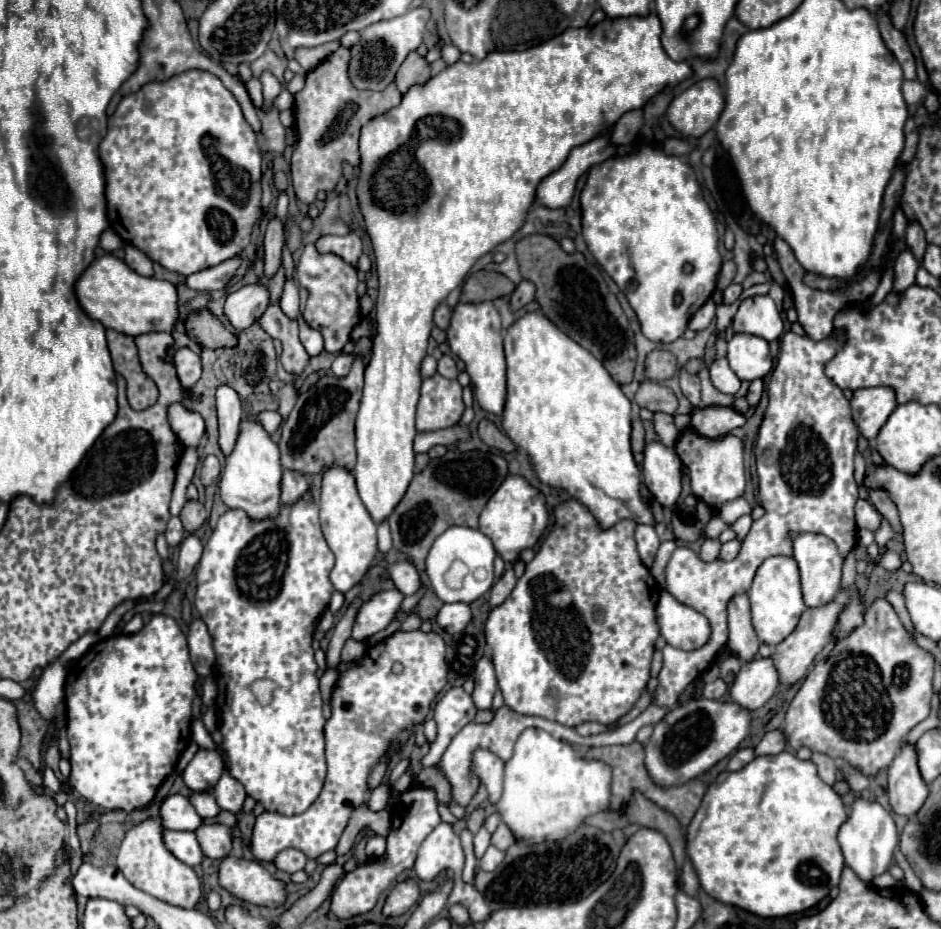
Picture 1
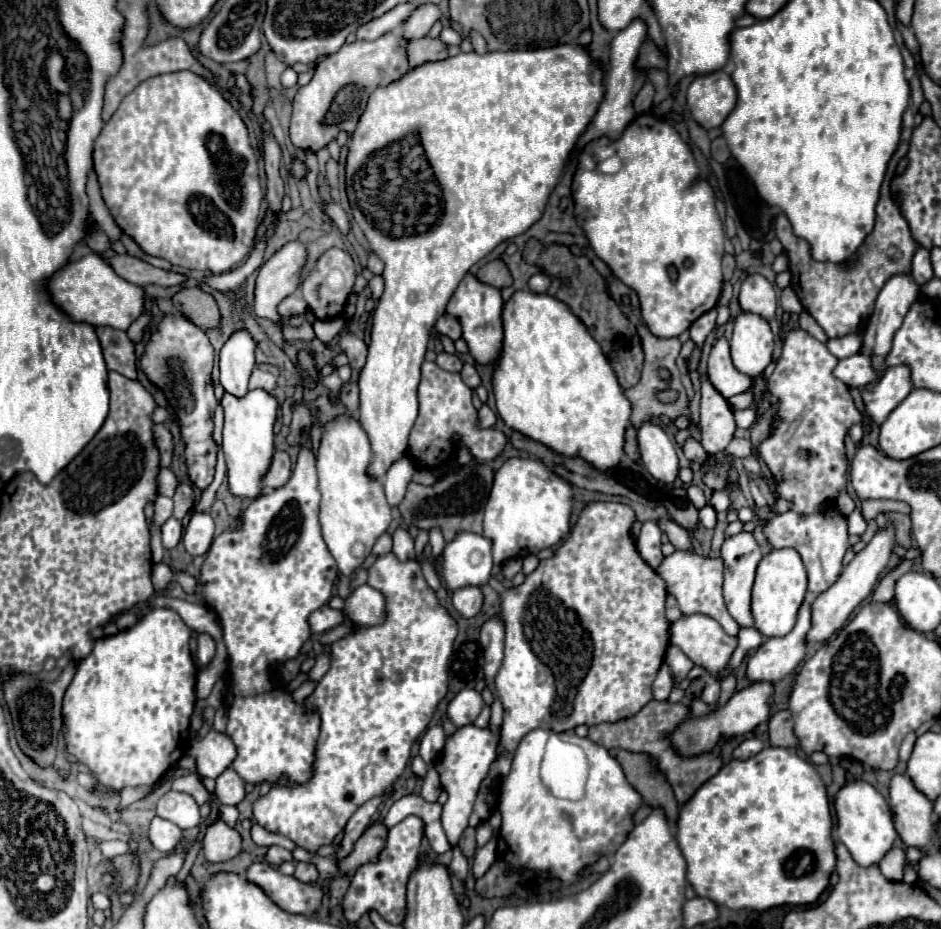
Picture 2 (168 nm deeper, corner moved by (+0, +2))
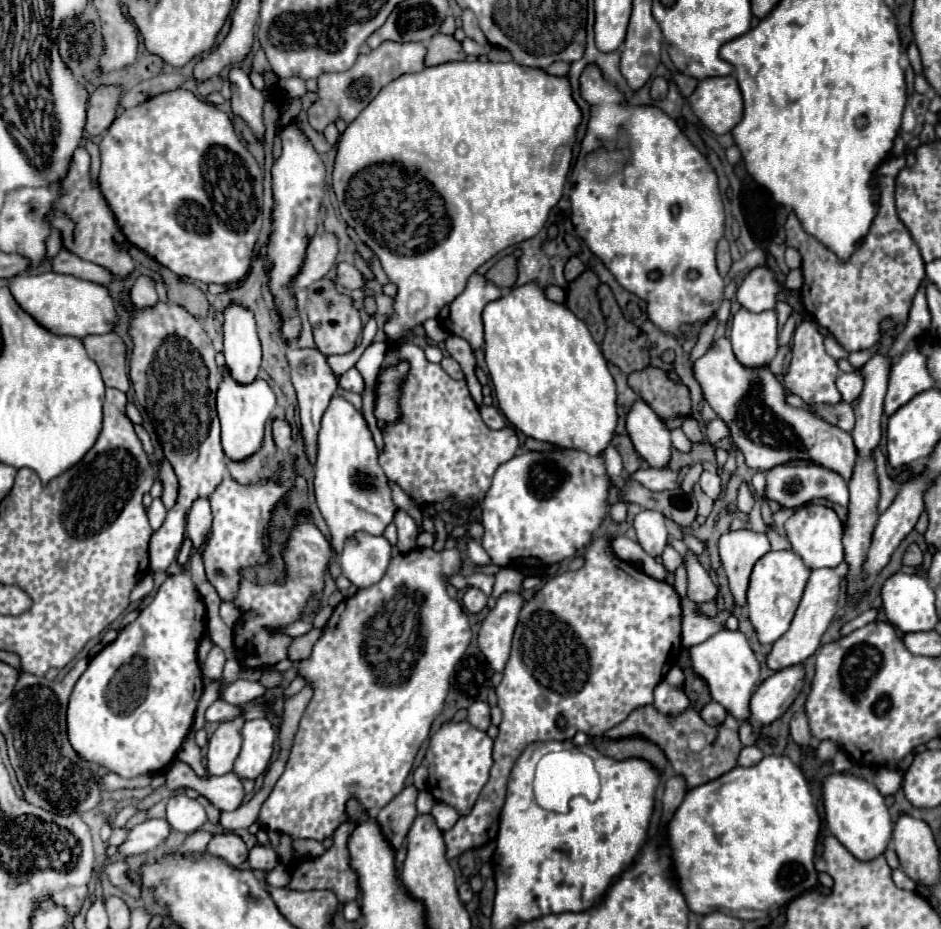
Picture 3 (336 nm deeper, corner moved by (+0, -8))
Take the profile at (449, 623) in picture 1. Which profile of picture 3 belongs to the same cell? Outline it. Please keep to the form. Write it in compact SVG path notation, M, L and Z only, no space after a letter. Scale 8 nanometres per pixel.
M469 588L465 592L465 596L463 596L463 606L465 606L467 612L477 614L477 612L481 612L487 606L487 596L481 590L477 590L477 588Z

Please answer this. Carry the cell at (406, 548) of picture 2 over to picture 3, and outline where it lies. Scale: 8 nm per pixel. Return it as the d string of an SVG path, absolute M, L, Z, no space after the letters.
M397 510L395 512L395 526L397 526L397 534L399 534L399 542L397 542L397 548L401 552L409 552L413 548L417 548L415 544L415 538L419 534L419 528L415 524L415 520L405 512L405 510Z

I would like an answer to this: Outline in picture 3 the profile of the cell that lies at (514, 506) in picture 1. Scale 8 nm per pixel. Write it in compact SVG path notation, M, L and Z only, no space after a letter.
M555 448L549 452L523 452L503 462L481 506L481 524L485 528L481 546L491 556L493 564L509 568L543 570L555 562L573 558L579 550L589 546L593 532L609 514L609 488L613 486L607 474L603 454L589 456L581 450Z

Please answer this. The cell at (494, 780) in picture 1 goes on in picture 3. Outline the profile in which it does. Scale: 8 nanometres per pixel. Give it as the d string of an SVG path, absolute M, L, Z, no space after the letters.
M445 722L431 736L425 756L429 762L427 786L429 792L435 796L435 800L447 802L459 814L467 814L473 808L481 788L489 780L489 768L493 764L491 748L493 740L485 732L471 726L469 722Z

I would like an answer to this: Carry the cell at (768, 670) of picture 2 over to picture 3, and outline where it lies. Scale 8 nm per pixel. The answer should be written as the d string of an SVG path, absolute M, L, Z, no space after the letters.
M841 562L833 570L829 570L829 568L811 570L811 578L807 582L801 604L795 612L795 618L793 618L789 630L773 644L773 650L767 658L767 664L769 664L771 670L781 670L781 668L787 668L791 664L799 664L799 662L807 660L817 650L823 632L829 628L829 624L831 624L831 620L837 612L839 588L841 588L841 580L847 576L847 570L849 570L849 566L845 562Z

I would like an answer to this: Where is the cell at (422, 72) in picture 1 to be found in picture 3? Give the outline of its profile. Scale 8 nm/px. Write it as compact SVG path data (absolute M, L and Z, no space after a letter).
M435 34L427 44L427 58L425 66L439 66L453 60L465 60L467 54L461 48L461 42L457 42L453 36L447 34Z

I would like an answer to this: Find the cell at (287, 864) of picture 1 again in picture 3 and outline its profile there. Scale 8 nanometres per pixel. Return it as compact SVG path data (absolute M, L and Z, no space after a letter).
M255 844L249 850L249 866L251 868L259 868L259 870L273 870L279 864L277 852L271 846L263 846L263 844Z

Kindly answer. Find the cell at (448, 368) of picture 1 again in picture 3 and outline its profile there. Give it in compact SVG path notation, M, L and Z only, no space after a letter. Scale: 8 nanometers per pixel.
M445 356L445 358L441 360L441 366L443 366L443 370L445 370L451 378L455 378L455 380L461 380L461 378L463 378L463 372L461 372L459 362L453 360L451 356Z

